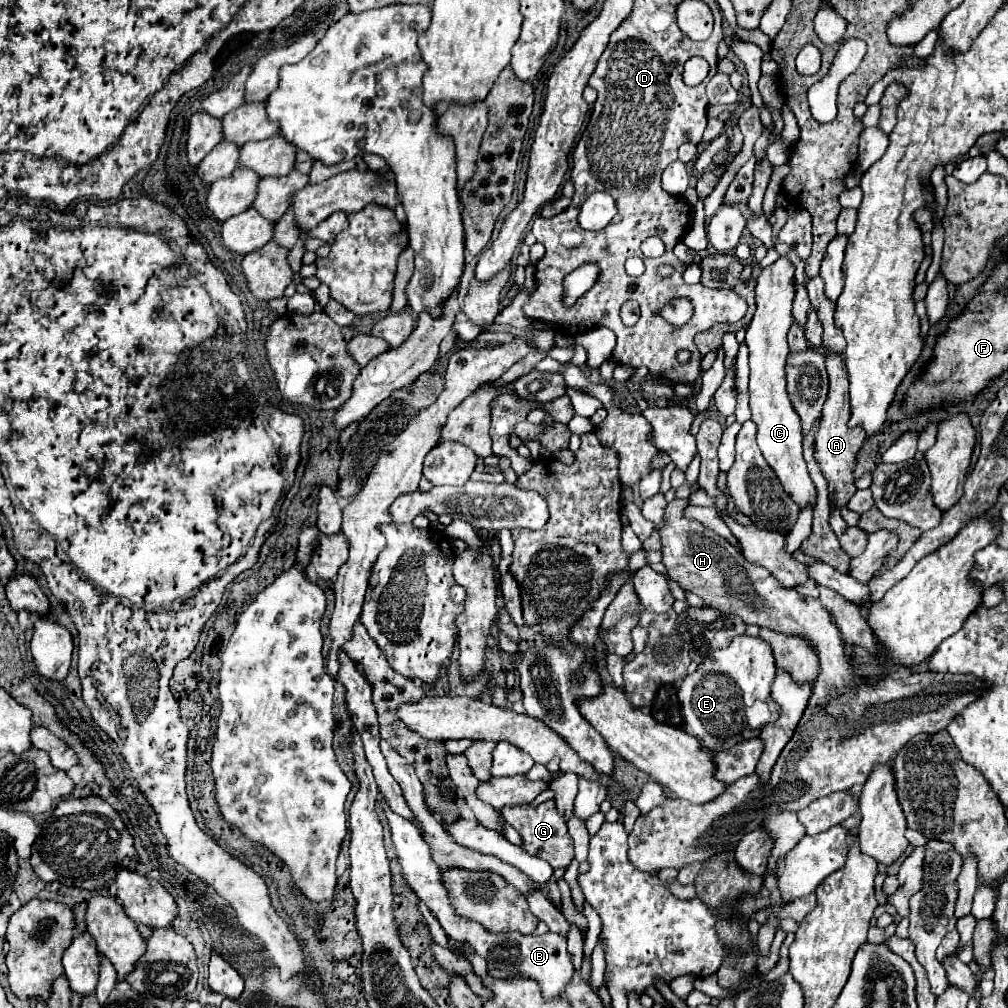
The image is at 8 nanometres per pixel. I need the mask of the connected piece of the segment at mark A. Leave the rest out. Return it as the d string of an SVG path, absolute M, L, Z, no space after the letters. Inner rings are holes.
M827 349L825 365L827 365L827 373L829 373L829 393L827 393L827 401L823 407L823 419L819 423L819 431L815 435L815 459L817 459L825 479L829 483L831 497L837 503L837 507L831 511L829 523L831 523L835 535L841 537L843 531L847 529L847 525L845 525L843 517L839 515L839 507L847 505L849 499L857 491L855 477L853 477L853 465L857 459L857 451L865 443L865 431L863 431L863 427L849 427L849 417L851 417L851 411L849 411L849 375L845 371L843 355L837 355L837 353Z

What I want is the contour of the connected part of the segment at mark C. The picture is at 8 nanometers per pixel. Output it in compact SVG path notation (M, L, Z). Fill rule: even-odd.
M779 257L773 265L765 267L757 279L755 299L757 311L747 329L747 347L749 347L749 395L751 395L751 421L757 425L757 445L767 461L767 465L775 471L781 481L785 493L799 505L799 509L817 505L817 489L809 477L805 459L803 459L803 433L801 421L785 389L785 364L789 354L787 331L793 323L791 303L795 297L793 285L795 267L789 257Z

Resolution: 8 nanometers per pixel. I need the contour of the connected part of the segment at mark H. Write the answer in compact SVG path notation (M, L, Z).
M677 499L665 509L665 527L659 533L669 577L685 591L697 593L713 609L739 615L745 623L807 637L819 653L821 671L809 707L767 781L761 781L761 777L753 773L727 785L719 797L703 805L671 797L653 811L637 817L629 835L629 861L645 873L707 861L715 853L735 849L741 837L761 827L771 813L801 811L813 799L863 785L875 763L889 763L897 751L919 733L945 729L953 715L961 713L985 691L985 685L973 675L931 671L913 673L903 679L889 675L877 683L857 681L839 629L831 623L823 603L783 587L765 567L749 563L725 537L685 517L689 505L689 499Z

